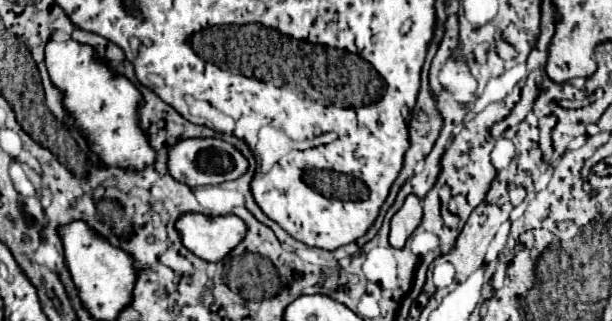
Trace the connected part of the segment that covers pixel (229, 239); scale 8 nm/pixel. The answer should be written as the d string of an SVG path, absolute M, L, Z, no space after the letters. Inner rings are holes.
M183 212L175 220L175 230L183 246L207 262L219 262L235 248L245 234L243 220L237 216L205 216Z

